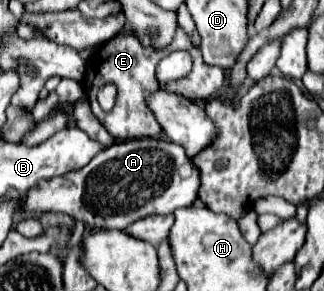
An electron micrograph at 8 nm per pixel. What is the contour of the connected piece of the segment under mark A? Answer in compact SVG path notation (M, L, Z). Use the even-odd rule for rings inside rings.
M148 137L148 139L116 141L110 149L94 157L86 167L72 171L68 175L50 179L48 183L40 183L38 189L32 189L24 195L22 203L24 203L24 209L32 213L64 211L70 217L86 223L88 227L126 229L130 223L144 219L148 215L168 215L178 207L192 207L194 201L198 199L198 187L200 187L200 171L198 167L194 167L186 151L182 151L182 147L162 137Z

